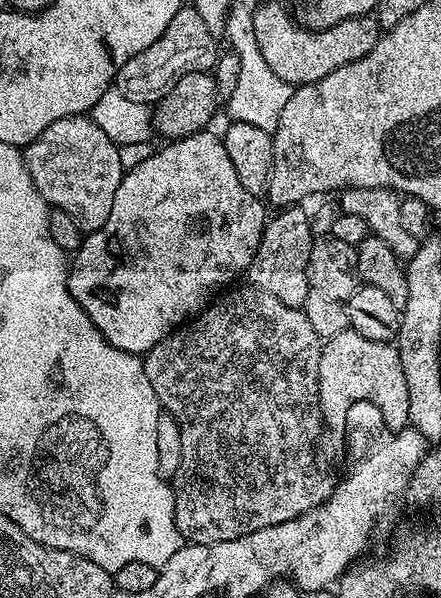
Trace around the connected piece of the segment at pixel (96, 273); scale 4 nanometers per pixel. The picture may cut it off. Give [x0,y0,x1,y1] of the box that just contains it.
[69,132,267,356]

